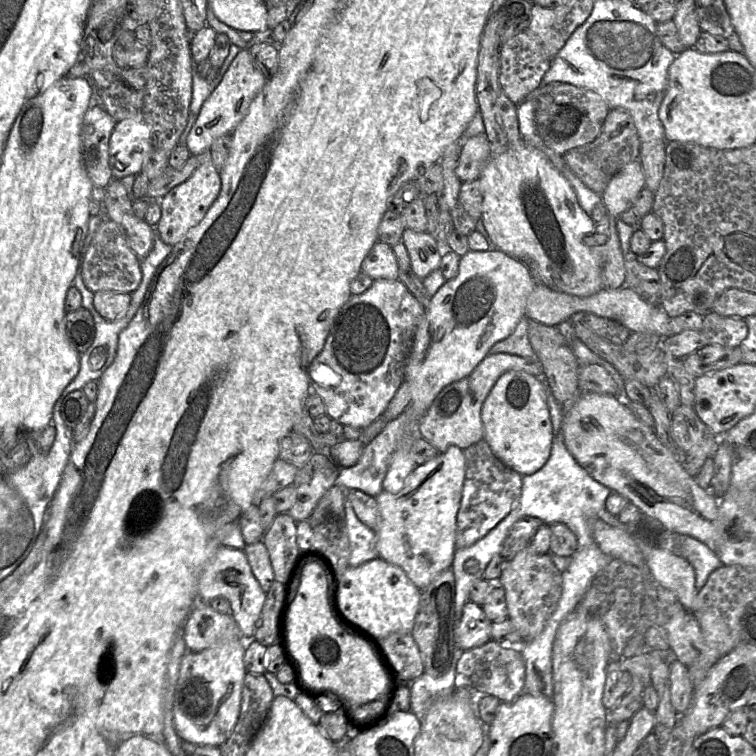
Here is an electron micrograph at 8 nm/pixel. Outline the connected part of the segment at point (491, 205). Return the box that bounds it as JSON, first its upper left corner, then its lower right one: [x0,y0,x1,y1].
[478,137,603,297]

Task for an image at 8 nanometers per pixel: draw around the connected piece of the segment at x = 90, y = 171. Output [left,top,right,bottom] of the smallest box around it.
[80,104,116,189]

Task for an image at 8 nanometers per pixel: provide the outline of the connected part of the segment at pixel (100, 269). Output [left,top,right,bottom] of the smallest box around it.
[81,219,142,293]

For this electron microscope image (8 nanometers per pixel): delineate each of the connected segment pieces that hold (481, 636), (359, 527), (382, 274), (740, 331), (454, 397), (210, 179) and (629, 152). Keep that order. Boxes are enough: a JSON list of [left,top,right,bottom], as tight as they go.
[[454,601,491,650],[344,498,378,567],[361,241,398,280],[702,311,748,347],[418,353,544,453],[155,160,220,246],[562,108,641,195]]

